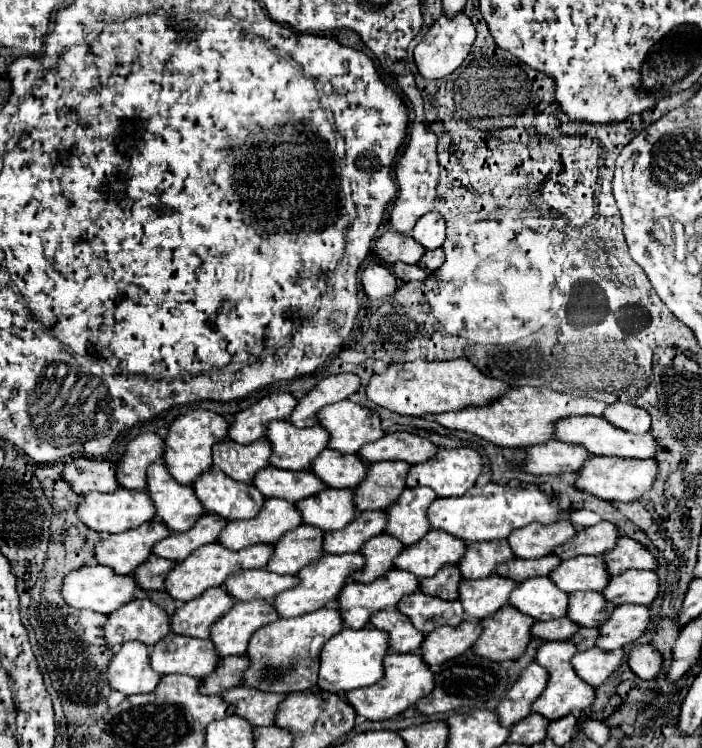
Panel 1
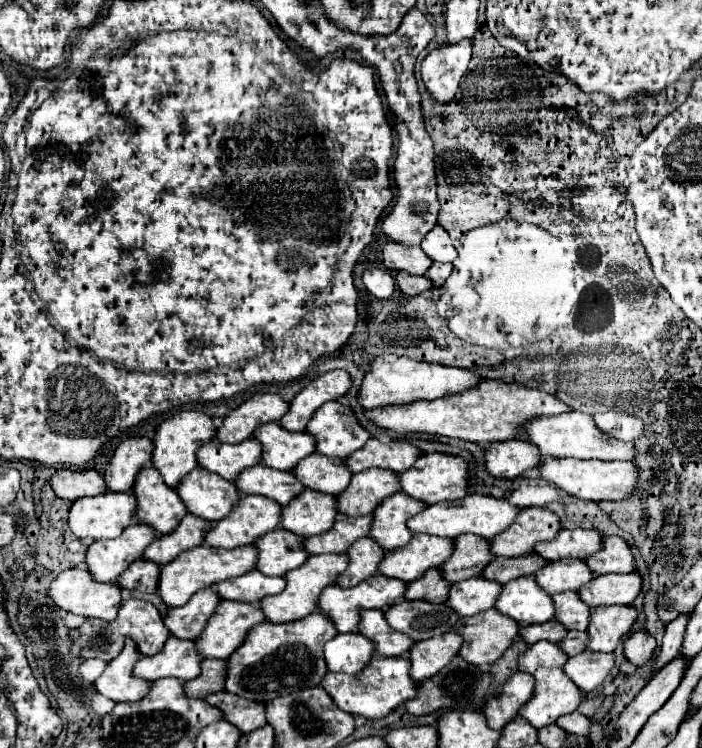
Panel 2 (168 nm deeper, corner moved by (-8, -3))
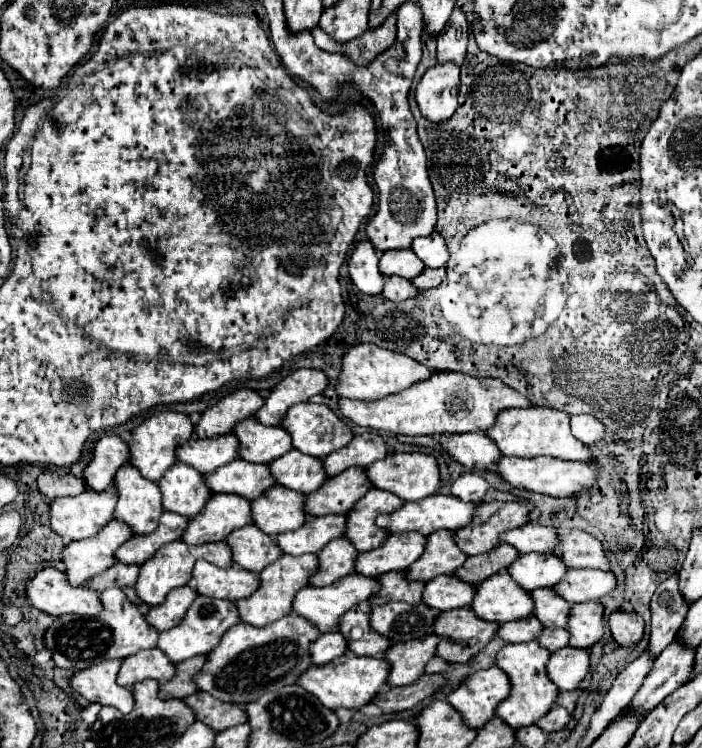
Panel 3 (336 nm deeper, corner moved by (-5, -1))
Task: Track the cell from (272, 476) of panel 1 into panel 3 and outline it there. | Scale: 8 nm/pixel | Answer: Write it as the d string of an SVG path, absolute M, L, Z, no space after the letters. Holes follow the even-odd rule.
M235 459L205 475L205 481L215 493L235 493L249 501L265 495L265 491L277 485L267 465L255 465L243 459Z

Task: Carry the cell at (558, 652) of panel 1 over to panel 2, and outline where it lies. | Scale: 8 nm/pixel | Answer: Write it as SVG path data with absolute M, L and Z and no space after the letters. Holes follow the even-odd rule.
M540 641L540 643L534 643L530 645L520 657L518 657L518 671L522 673L530 673L536 681L534 685L534 695L520 707L520 717L524 717L532 727L540 729L540 727L546 727L546 725L552 725L556 723L556 719L560 715L566 715L566 713L572 713L578 709L580 701L582 701L582 695L580 695L580 689L576 689L576 685L568 679L568 675L564 673L564 661L568 657L564 653L560 653L558 645L556 643L550 643L550 641Z

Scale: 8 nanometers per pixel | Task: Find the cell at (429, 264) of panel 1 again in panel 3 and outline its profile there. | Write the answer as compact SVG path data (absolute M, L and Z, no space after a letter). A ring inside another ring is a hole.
M425 267L423 273L413 281L415 287L419 291L427 291L431 287L437 287L445 277L445 267L439 267L439 269L431 269L431 267Z

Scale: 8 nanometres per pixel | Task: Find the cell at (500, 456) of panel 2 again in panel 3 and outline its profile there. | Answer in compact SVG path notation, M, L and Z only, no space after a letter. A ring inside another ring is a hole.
M463 433L463 435L451 435L439 439L447 453L459 461L467 469L489 469L497 465L497 459L501 459L501 451L497 449L497 443L493 443L485 433Z

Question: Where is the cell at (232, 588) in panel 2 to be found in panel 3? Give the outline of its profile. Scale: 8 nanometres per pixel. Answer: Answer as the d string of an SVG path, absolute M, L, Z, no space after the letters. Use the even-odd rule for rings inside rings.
M197 561L193 569L191 587L199 595L239 601L251 597L253 591L259 589L259 575L237 569L237 565L229 569L219 569L207 561Z

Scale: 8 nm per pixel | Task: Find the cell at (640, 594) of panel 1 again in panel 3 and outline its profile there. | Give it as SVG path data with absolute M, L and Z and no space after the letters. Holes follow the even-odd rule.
M569 569L565 579L557 583L557 593L569 603L599 601L601 597L613 593L617 587L615 575L601 569Z

